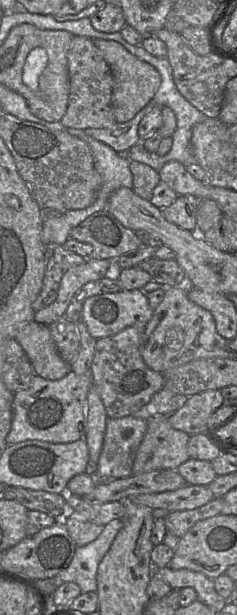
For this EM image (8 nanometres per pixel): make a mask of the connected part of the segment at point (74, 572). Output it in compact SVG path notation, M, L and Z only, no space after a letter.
M114 519L104 526L102 533L94 541L77 547L69 566L51 578L56 587L65 582L74 582L82 593L96 592L99 563L123 526L122 519Z

